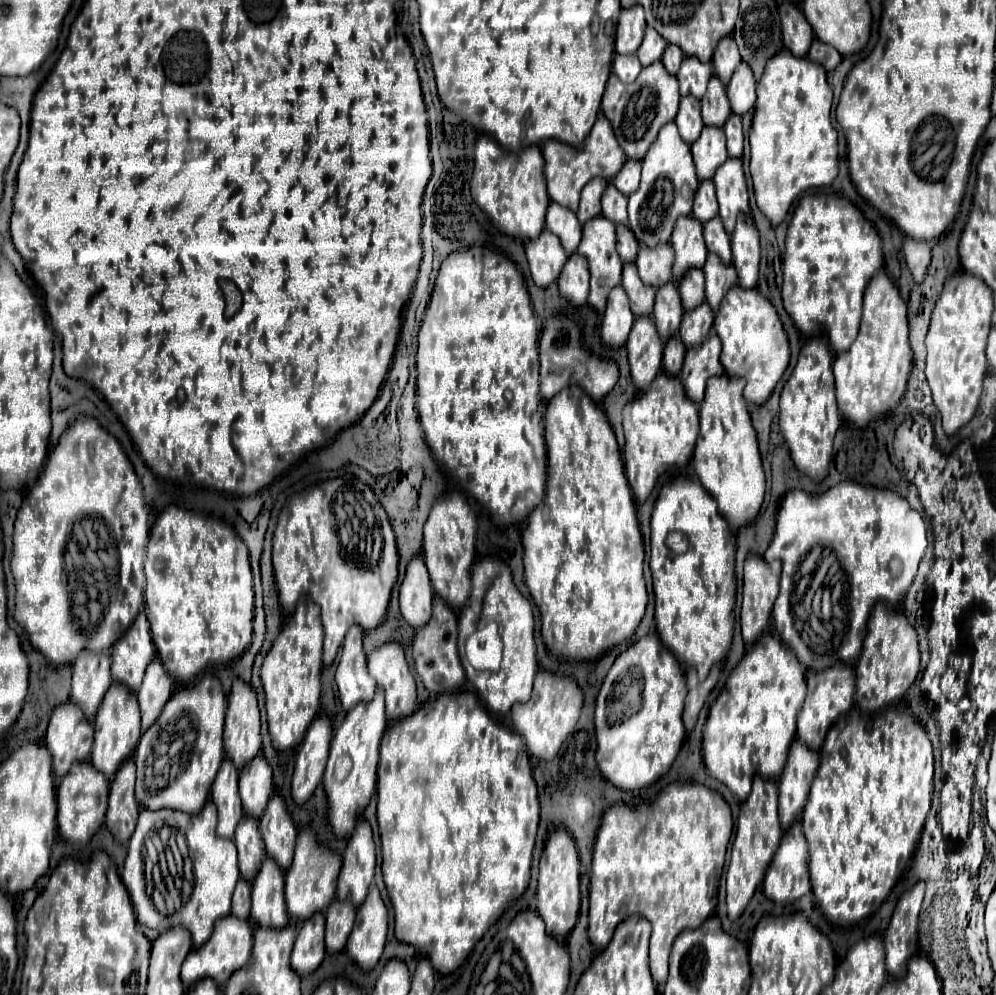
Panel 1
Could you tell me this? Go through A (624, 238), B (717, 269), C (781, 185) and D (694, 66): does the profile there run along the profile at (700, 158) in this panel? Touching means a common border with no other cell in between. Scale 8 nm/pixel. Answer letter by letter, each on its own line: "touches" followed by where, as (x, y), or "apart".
A: apart
B: apart
C: apart
D: apart

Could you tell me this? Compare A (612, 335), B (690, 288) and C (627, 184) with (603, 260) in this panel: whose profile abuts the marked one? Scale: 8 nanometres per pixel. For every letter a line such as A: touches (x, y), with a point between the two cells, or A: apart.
A: touches (606, 299)
B: apart
C: apart

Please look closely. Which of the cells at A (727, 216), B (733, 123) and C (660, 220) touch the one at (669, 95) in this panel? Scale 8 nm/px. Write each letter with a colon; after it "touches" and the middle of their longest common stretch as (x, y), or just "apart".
A: apart
B: apart
C: touches (656, 137)

